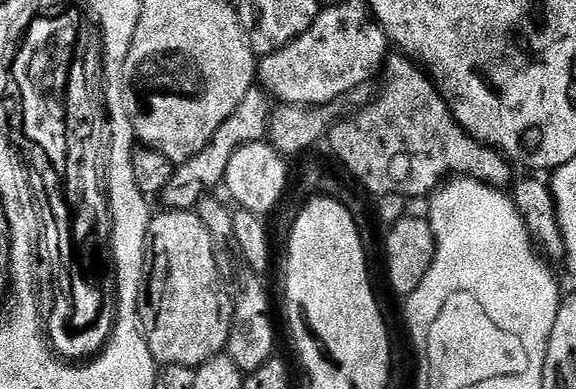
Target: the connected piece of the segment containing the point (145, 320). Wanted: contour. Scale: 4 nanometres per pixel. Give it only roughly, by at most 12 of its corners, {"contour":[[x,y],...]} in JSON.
{"contour":[[196,211],[150,220],[137,312],[162,366],[226,352],[235,297]]}

